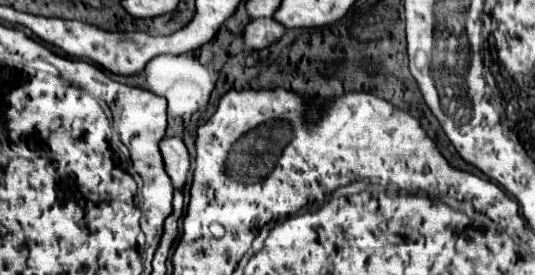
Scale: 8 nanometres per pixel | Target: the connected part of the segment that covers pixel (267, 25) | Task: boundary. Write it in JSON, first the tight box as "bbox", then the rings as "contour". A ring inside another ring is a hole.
{"bbox":[243,18,287,50],"contour":[[[257,18],[245,28],[243,38],[245,38],[247,48],[261,50],[261,48],[267,48],[279,42],[285,32],[287,28],[281,22],[277,22],[275,18]]]}

